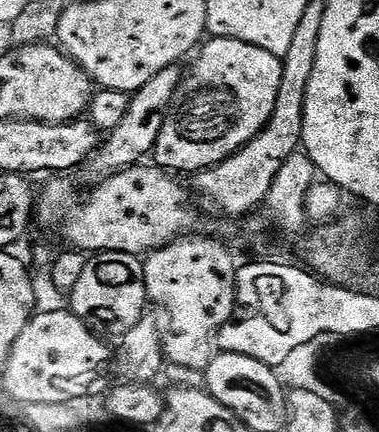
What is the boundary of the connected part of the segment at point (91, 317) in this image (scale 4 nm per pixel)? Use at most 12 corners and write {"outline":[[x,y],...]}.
{"outline":[[101,250],[70,309],[95,334],[123,339],[146,317],[144,262]]}

